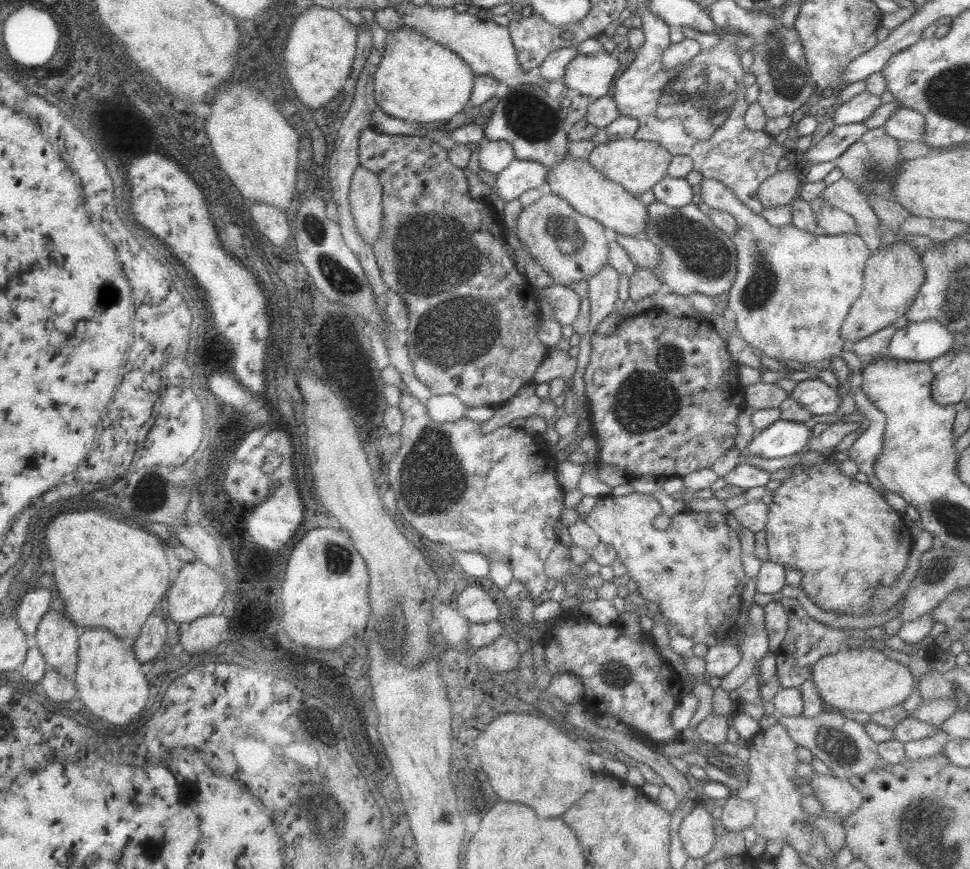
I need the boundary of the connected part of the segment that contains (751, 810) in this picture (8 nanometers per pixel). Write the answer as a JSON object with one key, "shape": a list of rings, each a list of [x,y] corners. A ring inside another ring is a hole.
{"shape":[[[738,796],[728,797],[721,804],[723,812],[719,820],[726,831],[741,833],[751,826],[756,811],[749,799],[740,799]]]}

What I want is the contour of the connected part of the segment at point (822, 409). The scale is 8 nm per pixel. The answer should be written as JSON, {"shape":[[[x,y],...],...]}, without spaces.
{"shape":[[[809,379],[798,383],[790,395],[790,399],[796,400],[813,416],[836,414],[842,403],[842,397],[840,389],[832,388],[820,379]]]}

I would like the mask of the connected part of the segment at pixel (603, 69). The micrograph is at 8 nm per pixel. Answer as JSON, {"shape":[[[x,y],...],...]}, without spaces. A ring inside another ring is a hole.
{"shape":[[[599,50],[591,54],[578,54],[564,74],[564,84],[570,93],[580,93],[589,99],[610,95],[614,74],[618,74],[621,63],[610,53]]]}

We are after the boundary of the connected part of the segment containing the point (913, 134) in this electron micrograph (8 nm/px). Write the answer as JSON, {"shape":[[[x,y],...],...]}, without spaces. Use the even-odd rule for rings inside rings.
{"shape":[[[900,107],[894,115],[890,115],[884,123],[884,130],[888,136],[904,142],[920,140],[924,142],[924,116],[916,110]]]}

